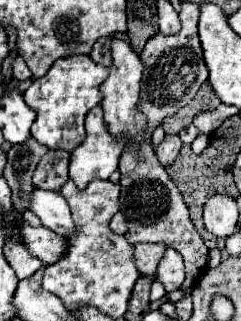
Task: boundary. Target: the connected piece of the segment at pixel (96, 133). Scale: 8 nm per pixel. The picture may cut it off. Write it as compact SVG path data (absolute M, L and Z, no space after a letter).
M92 108L86 116L86 140L70 156L70 178L78 190L84 190L94 178L108 180L118 168L122 146L124 144L108 132L102 108Z

